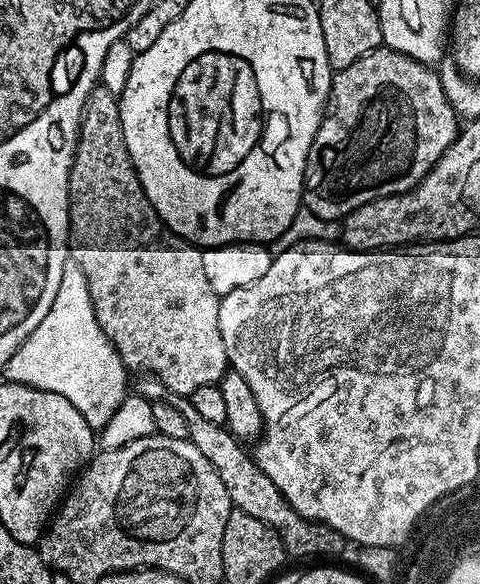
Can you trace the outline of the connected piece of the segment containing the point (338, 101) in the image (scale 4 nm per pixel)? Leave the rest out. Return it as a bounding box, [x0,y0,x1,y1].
[302,46,461,220]

